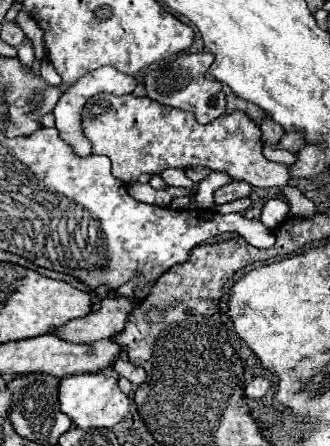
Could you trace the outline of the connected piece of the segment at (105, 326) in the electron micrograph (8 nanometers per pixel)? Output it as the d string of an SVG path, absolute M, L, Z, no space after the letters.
M105 298L101 300L101 306L89 312L85 318L71 320L69 324L55 328L49 334L55 334L61 340L73 344L91 344L101 338L111 338L125 328L125 320L131 308L135 308L135 302L129 302L127 298Z

